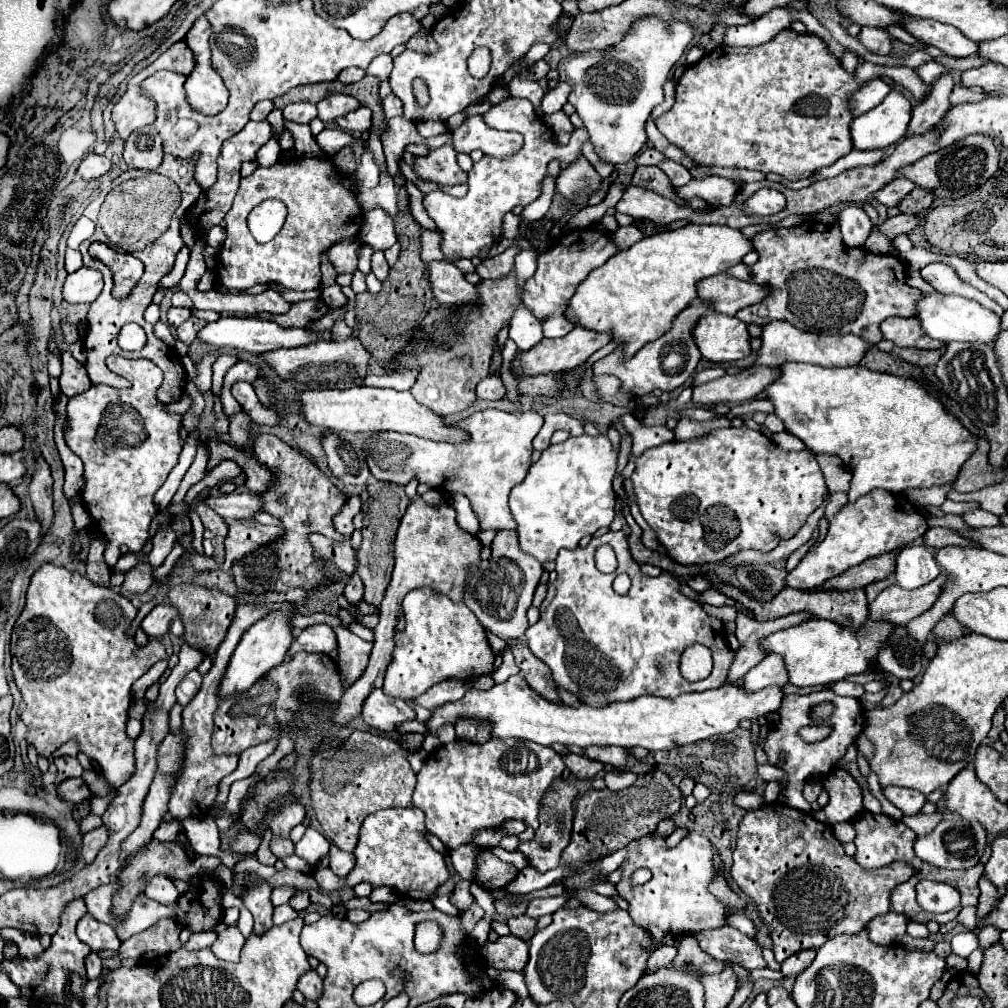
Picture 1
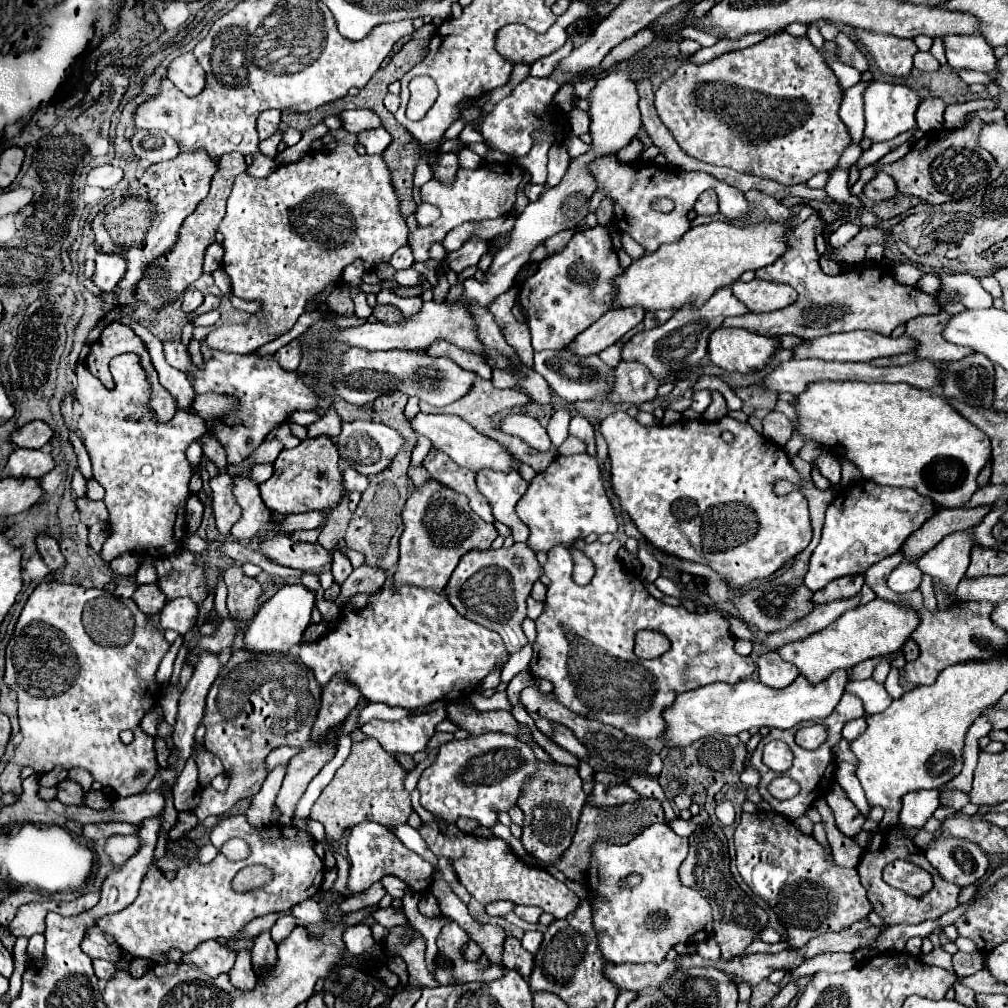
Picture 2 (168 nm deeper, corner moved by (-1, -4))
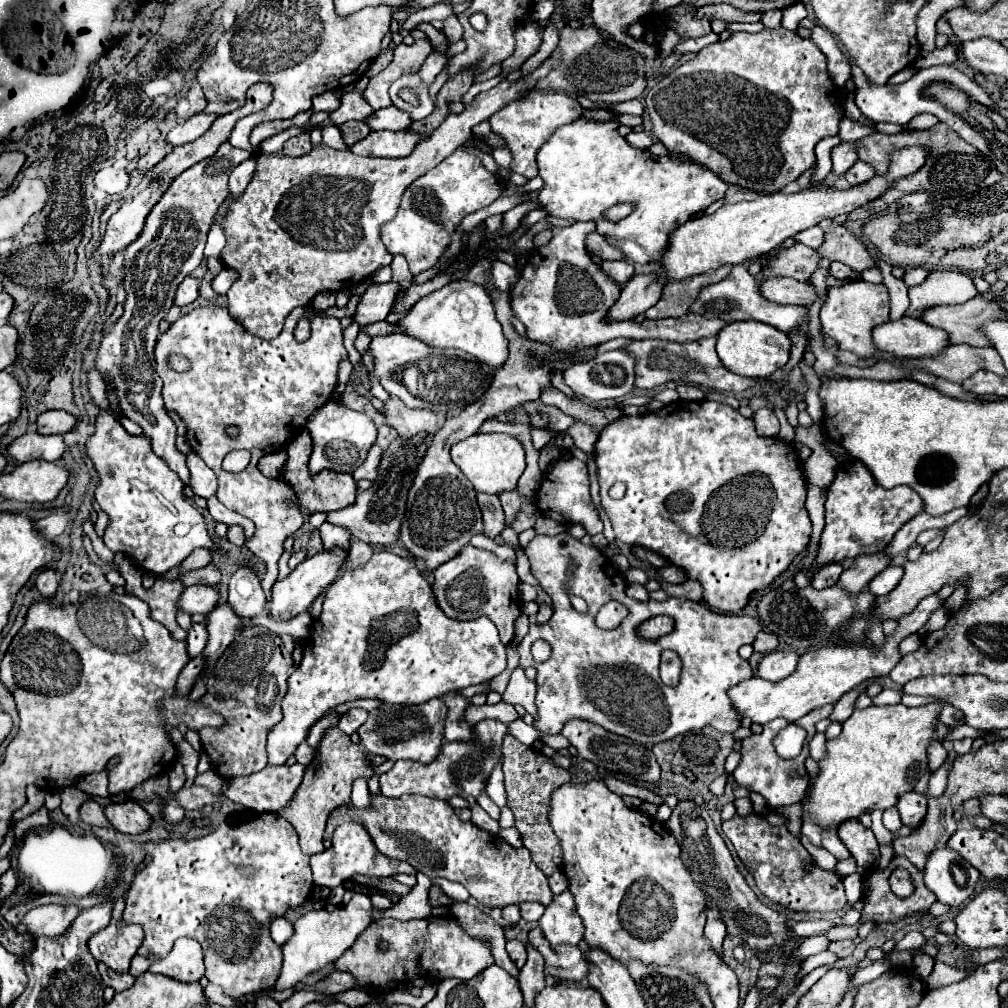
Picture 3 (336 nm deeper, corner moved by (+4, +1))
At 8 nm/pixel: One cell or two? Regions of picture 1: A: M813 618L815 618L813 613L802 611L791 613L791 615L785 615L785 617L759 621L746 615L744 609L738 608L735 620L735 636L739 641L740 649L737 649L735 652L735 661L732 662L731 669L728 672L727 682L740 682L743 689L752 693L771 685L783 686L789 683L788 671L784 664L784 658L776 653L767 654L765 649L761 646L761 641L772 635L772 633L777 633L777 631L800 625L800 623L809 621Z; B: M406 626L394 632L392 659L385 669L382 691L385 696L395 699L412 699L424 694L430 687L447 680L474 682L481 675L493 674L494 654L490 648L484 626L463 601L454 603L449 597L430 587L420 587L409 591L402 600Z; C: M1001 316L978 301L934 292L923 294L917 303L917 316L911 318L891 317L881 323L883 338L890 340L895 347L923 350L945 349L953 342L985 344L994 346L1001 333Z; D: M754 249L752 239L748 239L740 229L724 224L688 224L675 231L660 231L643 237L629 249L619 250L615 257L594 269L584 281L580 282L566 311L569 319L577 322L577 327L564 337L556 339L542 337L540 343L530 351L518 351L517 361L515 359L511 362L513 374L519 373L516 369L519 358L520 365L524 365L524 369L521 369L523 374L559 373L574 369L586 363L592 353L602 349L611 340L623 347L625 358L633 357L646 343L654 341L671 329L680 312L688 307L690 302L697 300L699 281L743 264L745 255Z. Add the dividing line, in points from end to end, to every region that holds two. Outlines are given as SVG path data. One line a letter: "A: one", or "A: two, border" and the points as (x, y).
A: two, border (767, 654), (752, 668), (739, 681)
B: one
C: two, border (917, 316), (916, 318), (927, 334), (947, 343)
D: two, border (577, 326), (605, 331), (611, 339)

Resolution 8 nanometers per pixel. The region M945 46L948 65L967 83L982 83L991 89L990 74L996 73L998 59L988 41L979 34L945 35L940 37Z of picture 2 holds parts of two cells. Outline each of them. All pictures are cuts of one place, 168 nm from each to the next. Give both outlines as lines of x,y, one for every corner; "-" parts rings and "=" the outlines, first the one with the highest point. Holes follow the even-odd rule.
979,34
945,35
940,37
945,46
946,58
951,68
970,69
982,73
996,73
998,59
988,41
=
954,68
953,70
955,71
955,73
957,73
957,76
960,77
961,80
964,81
964,83
967,83
967,85
969,85
971,83
973,83
973,84
982,83
988,89
991,89
991,87
992,87
992,85
991,85
992,80
990,78
990,74
982,73
982,72
970,70
970,69

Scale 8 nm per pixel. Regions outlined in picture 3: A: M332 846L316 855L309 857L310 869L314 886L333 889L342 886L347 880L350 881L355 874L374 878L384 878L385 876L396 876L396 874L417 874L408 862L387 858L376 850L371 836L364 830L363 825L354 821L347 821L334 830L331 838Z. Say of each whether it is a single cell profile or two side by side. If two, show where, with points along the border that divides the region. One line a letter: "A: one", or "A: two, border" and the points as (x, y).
A: one

